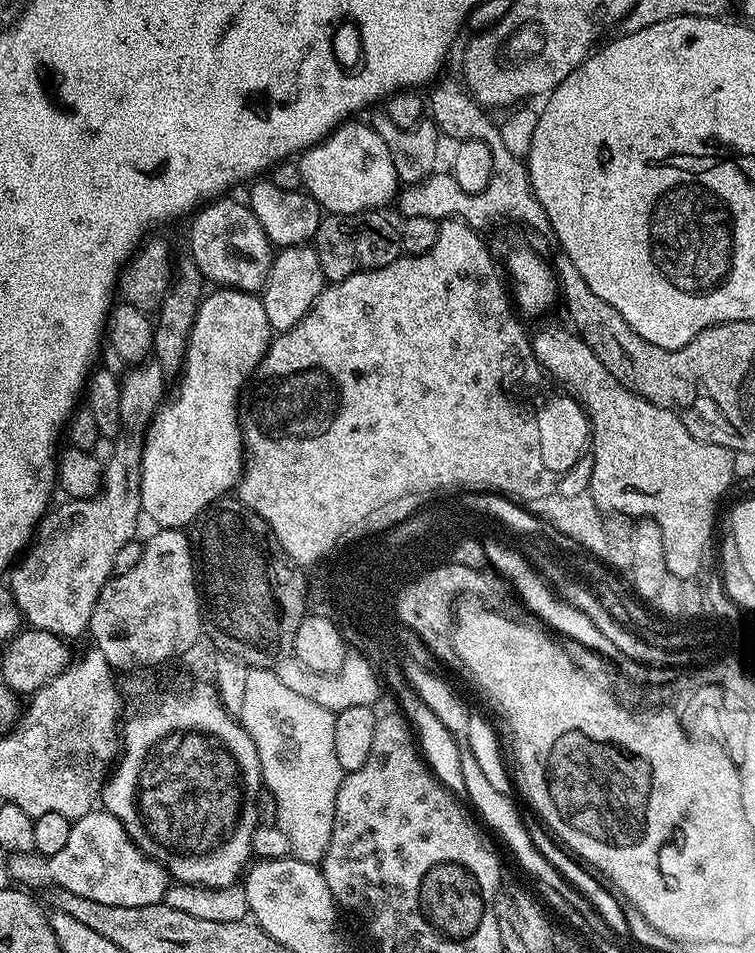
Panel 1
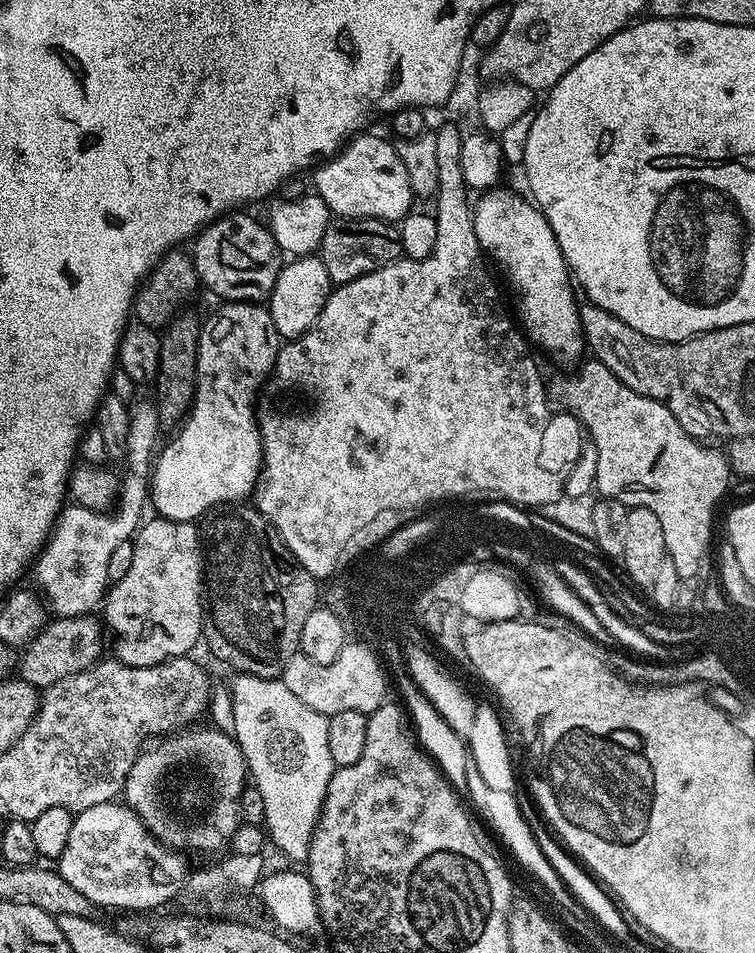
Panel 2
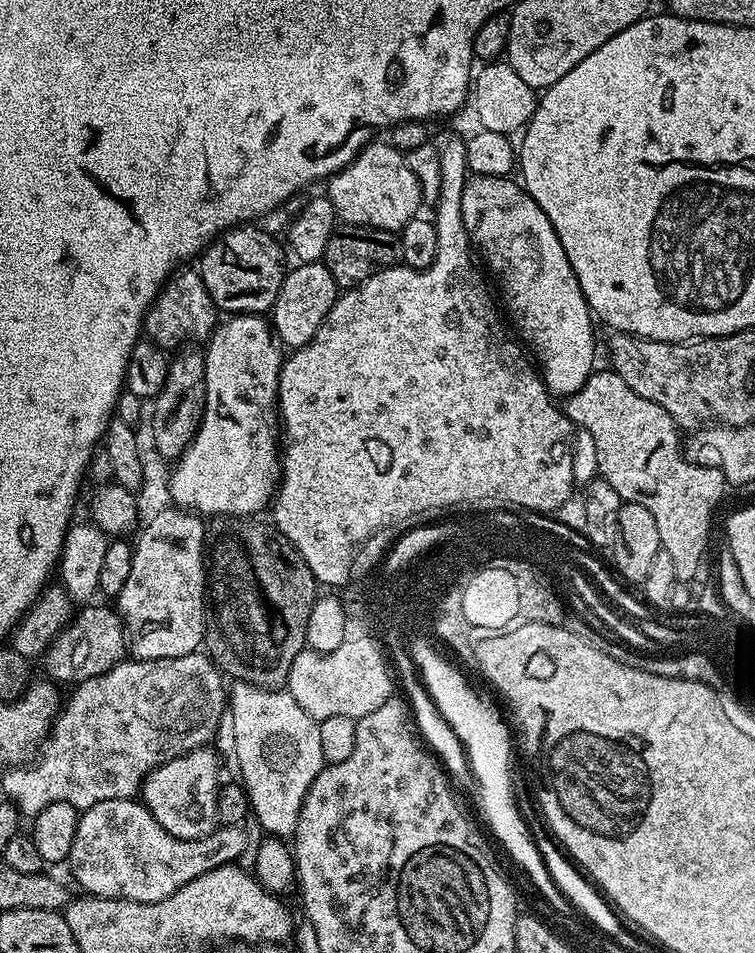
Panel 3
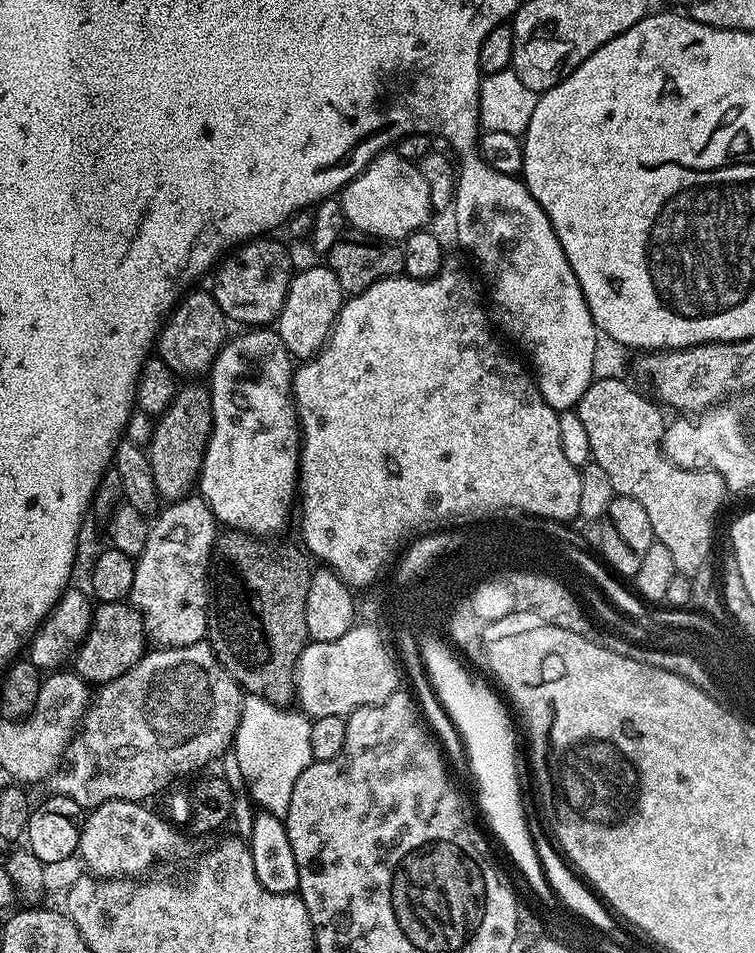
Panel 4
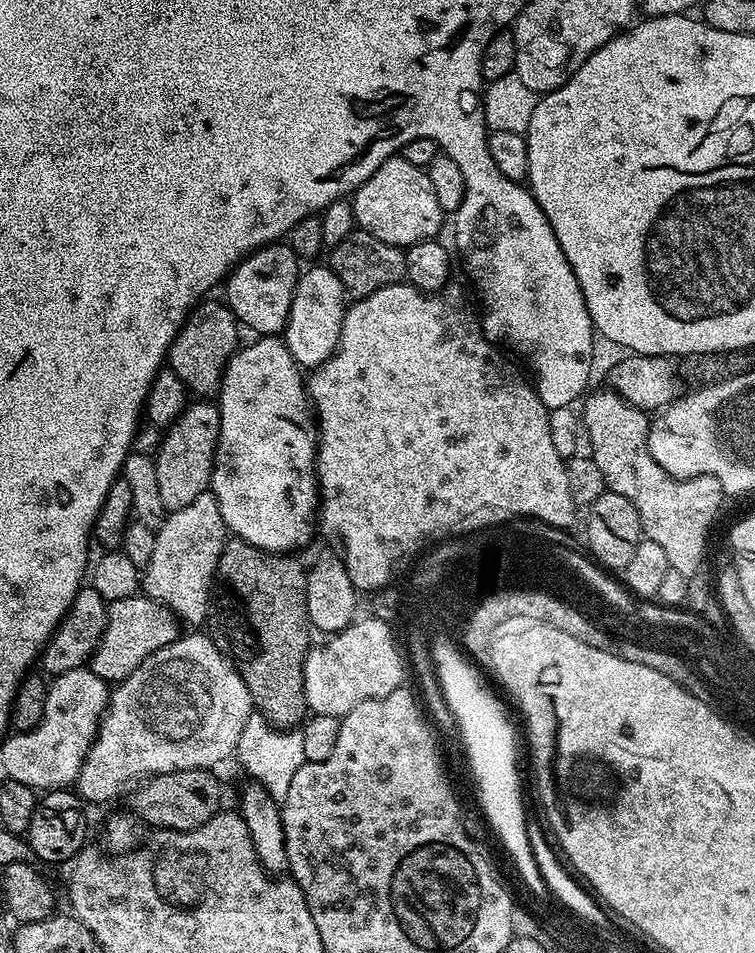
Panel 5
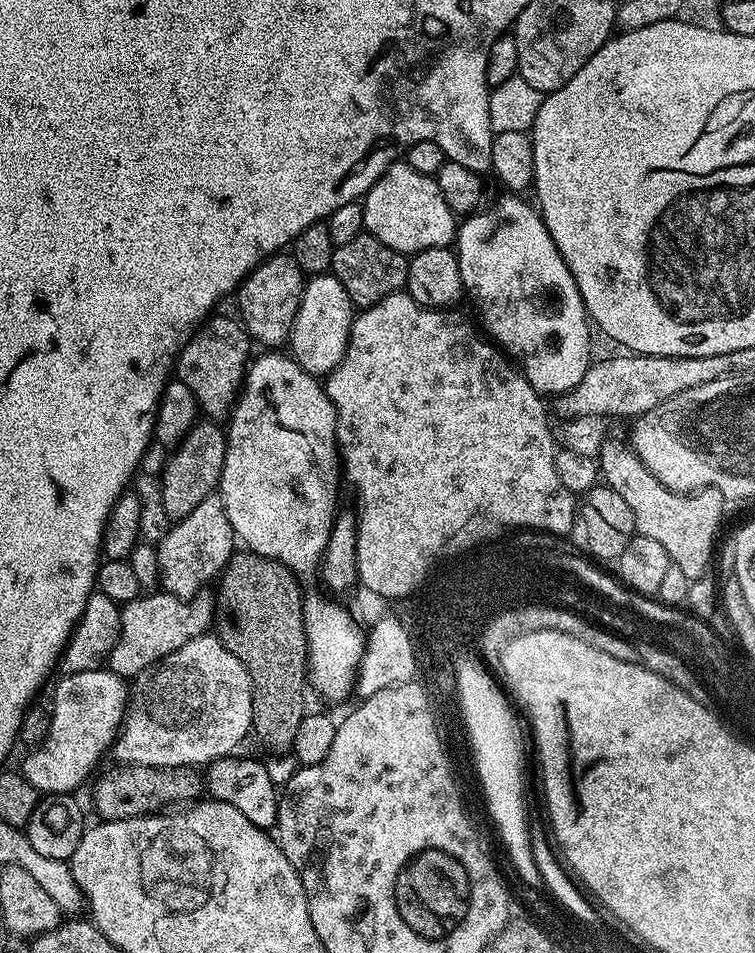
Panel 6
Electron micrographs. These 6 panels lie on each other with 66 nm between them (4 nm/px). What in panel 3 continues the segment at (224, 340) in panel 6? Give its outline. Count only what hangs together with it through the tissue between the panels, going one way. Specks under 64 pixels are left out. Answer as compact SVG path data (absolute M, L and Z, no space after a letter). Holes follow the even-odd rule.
M195 267L187 268L177 271L165 282L142 321L147 339L165 350L176 350L189 342L198 342L194 340L207 341L218 323L218 309L206 290L206 282L202 282Z

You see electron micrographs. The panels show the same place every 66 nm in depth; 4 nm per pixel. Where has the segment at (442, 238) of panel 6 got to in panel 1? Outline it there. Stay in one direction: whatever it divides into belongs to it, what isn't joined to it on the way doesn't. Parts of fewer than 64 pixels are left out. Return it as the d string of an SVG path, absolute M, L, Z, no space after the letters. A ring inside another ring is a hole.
M352 118L334 128L325 140L320 141L312 148L307 148L299 153L300 180L303 191L313 196L325 213L333 216L354 214L355 212L370 212L383 209L383 204L388 204L397 199L398 181L394 162L390 158L390 150L386 150L386 142L382 142L380 135L373 130L371 123L359 124L359 119Z

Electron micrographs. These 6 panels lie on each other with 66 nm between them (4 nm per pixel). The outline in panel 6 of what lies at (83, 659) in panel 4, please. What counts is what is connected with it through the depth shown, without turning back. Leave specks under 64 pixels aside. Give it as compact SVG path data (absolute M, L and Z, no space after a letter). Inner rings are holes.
M163 590L153 591L151 594L141 594L137 600L120 608L120 633L114 646L106 657L106 667L115 676L121 678L135 678L139 672L146 670L154 662L166 658L166 654L174 654L178 646L186 646L194 638L205 635L214 624L214 596L211 591L205 590L191 598L171 596Z

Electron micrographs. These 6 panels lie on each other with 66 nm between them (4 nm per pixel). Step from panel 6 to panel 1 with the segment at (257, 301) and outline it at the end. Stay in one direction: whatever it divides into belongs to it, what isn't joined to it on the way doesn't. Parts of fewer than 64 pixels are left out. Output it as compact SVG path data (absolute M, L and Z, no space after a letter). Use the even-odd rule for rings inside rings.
M217 198L191 217L192 229L188 232L188 240L192 243L190 257L205 281L213 280L213 285L222 288L259 293L268 282L274 245L247 203L240 201L239 204L228 199L232 198Z

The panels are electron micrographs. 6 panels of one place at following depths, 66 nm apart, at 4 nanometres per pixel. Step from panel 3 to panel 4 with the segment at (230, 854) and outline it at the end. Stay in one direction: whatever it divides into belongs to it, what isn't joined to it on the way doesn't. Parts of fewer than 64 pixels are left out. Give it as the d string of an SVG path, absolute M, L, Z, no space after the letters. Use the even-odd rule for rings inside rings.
M111 800L91 809L80 829L80 840L77 848L79 859L82 858L85 868L99 879L138 878L145 875L156 860L170 860L185 854L187 840L178 832L173 823L163 815L152 812L145 803L132 800Z

